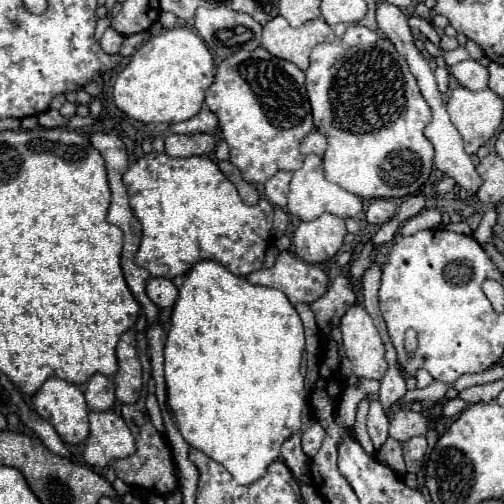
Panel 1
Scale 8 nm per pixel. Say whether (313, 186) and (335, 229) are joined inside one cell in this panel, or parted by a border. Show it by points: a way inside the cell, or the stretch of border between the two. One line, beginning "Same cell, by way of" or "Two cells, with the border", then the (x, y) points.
Two cells, with the border (299, 222), (314, 221), (315, 219), (317, 219), (317, 217), (320, 217), (323, 213), (326, 212), (344, 218)

